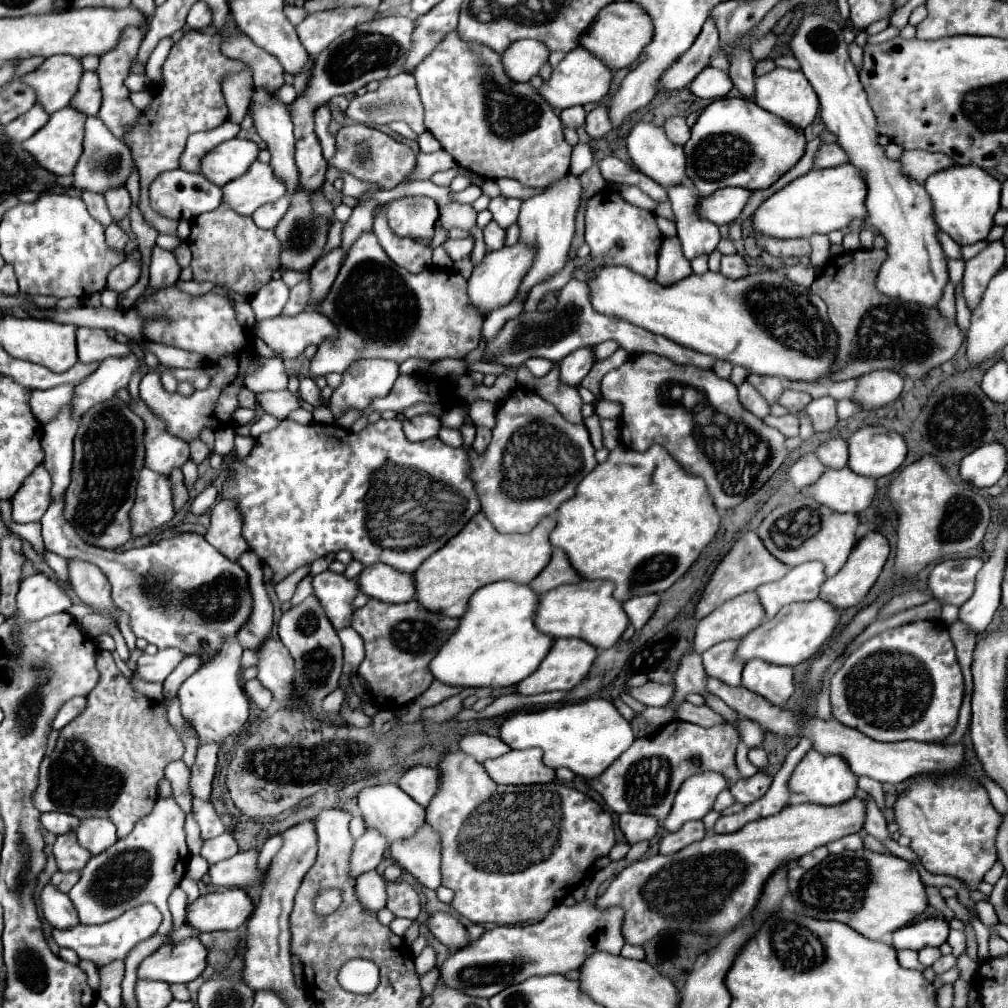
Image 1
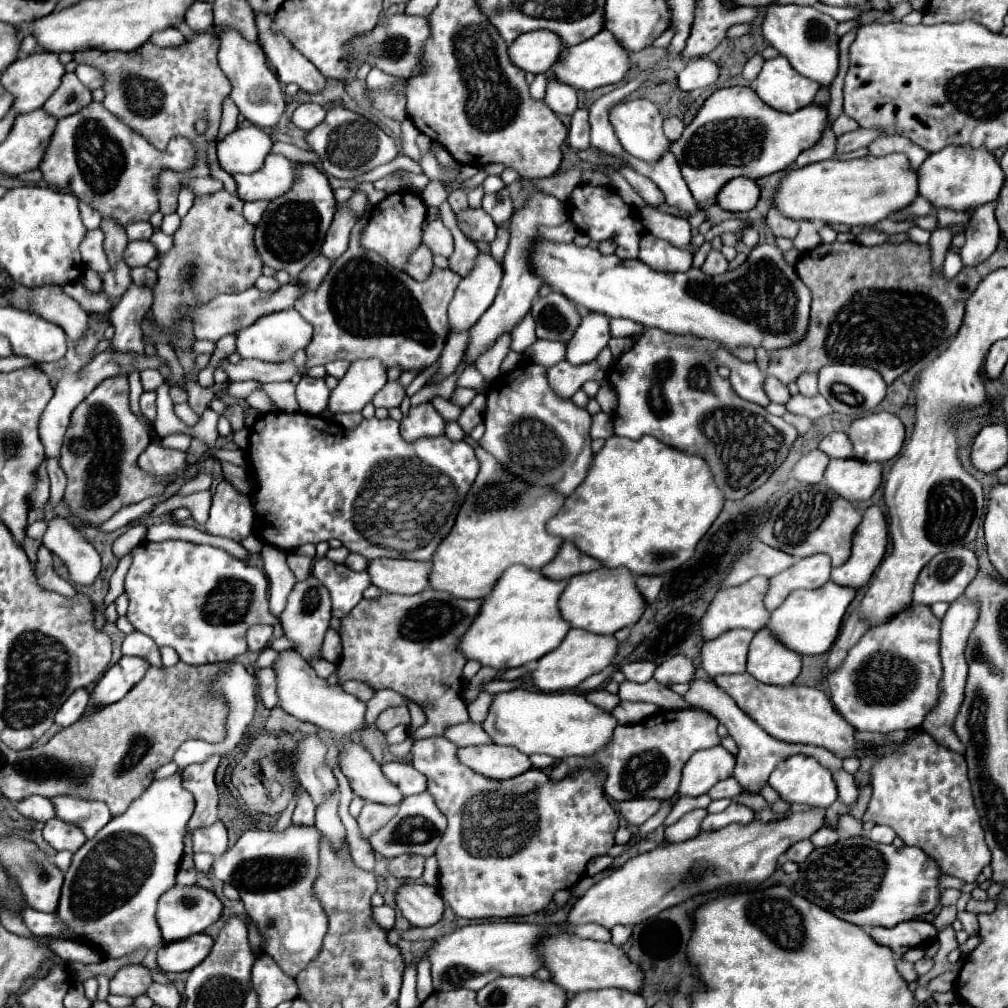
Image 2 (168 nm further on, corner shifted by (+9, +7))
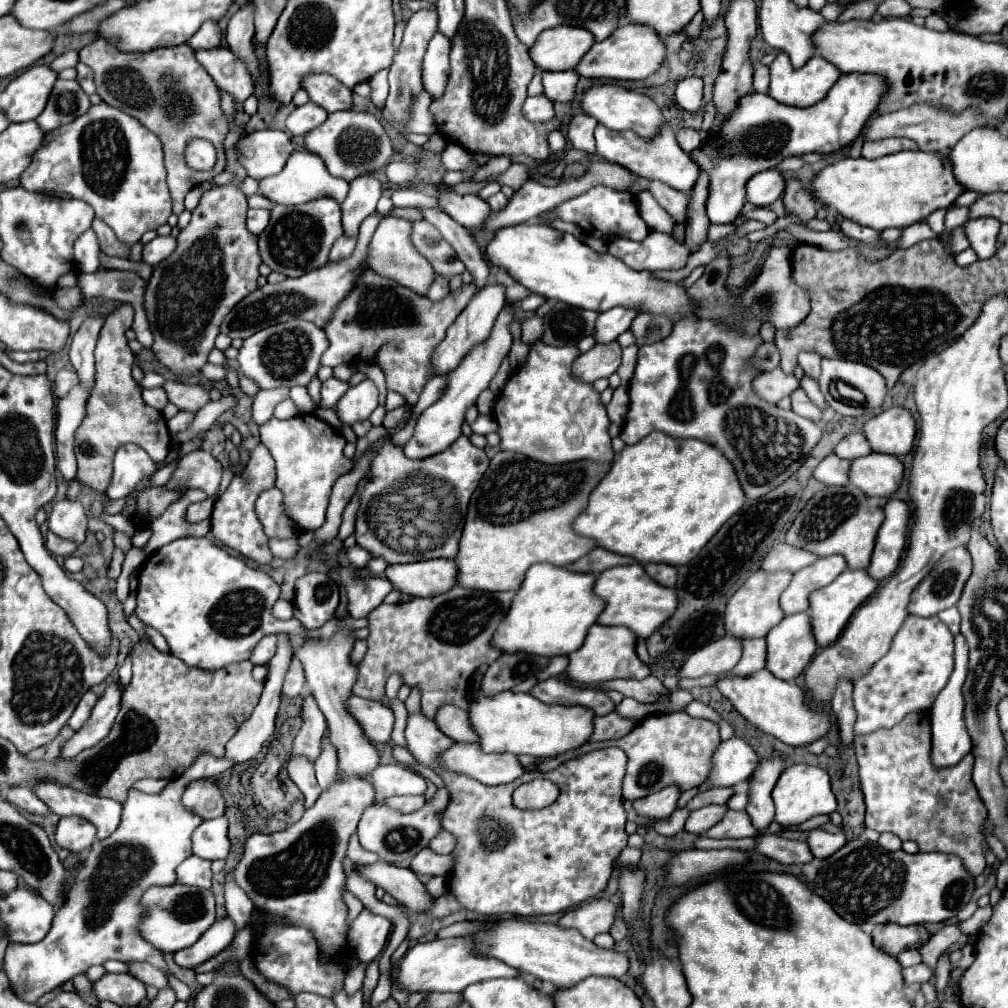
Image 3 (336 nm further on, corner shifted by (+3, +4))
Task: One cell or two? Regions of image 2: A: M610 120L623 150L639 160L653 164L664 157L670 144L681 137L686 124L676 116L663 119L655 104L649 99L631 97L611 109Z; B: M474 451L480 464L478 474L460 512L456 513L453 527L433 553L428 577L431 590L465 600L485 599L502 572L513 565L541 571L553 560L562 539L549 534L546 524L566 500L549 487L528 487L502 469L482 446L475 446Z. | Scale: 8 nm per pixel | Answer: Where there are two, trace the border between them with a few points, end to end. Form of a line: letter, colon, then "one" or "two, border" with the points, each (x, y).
A: two, border (664, 119), (661, 125), (662, 132), (672, 142)
B: one

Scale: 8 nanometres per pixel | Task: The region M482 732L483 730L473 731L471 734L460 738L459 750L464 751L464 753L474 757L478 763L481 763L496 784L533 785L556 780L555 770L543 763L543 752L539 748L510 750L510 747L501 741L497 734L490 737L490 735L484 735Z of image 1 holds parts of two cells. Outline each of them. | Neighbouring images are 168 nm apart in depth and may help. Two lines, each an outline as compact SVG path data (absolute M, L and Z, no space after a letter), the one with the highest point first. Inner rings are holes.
M483 730L473 731L460 738L458 742L459 750L474 757L478 763L485 763L488 759L494 759L505 755L510 747L501 741L497 734L494 737L484 735Z
M539 748L511 750L482 763L490 778L502 785L533 785L556 780L555 770L547 767Z

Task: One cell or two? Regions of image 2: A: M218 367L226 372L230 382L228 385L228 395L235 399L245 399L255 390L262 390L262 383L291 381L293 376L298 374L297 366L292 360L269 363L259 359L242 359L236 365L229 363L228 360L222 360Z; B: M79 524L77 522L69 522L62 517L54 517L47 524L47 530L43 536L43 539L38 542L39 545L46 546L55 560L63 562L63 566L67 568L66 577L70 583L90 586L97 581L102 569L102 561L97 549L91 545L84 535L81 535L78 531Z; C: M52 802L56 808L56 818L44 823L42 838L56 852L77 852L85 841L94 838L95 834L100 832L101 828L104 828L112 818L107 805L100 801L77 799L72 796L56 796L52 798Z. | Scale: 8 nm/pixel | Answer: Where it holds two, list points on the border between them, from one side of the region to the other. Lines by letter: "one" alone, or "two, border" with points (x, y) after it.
A: two, border (229, 381), (254, 379), (261, 383)
B: one
C: two, border (56, 818), (60, 818), (68, 823), (74, 823), (88, 838)

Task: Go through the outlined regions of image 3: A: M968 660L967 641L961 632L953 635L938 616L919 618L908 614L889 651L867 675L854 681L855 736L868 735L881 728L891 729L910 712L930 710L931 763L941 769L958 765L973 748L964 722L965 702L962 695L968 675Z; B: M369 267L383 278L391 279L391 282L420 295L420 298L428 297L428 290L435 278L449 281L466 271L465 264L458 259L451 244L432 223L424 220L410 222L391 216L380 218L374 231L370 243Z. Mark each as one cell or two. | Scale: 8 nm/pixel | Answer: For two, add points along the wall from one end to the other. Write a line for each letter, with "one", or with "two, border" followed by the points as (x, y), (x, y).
A: two, border (954, 635), (953, 667), (948, 676), (948, 681), (938, 691), (930, 709)
B: two, border (412, 222), (410, 230), (412, 245), (431, 265), (431, 269), (437, 276)

